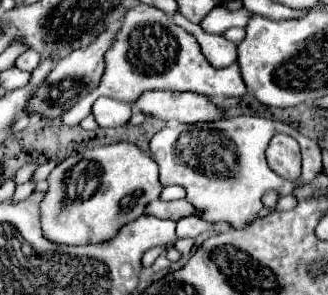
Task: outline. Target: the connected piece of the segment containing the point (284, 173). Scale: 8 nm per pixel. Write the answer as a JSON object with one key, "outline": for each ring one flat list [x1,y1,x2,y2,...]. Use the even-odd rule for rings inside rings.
{"outline":[[277,134,267,148,267,164,281,178,297,180,301,172,299,144,287,134]]}

